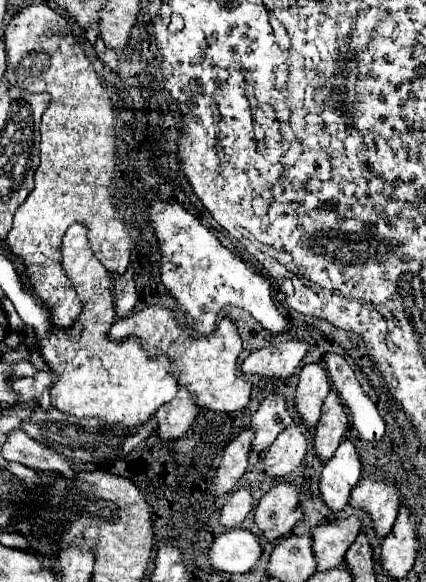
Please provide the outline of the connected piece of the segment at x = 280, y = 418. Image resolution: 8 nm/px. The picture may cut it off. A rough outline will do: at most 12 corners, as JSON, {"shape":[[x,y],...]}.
{"shape":[[283,394],[255,412],[253,450],[261,452],[293,422]]}

